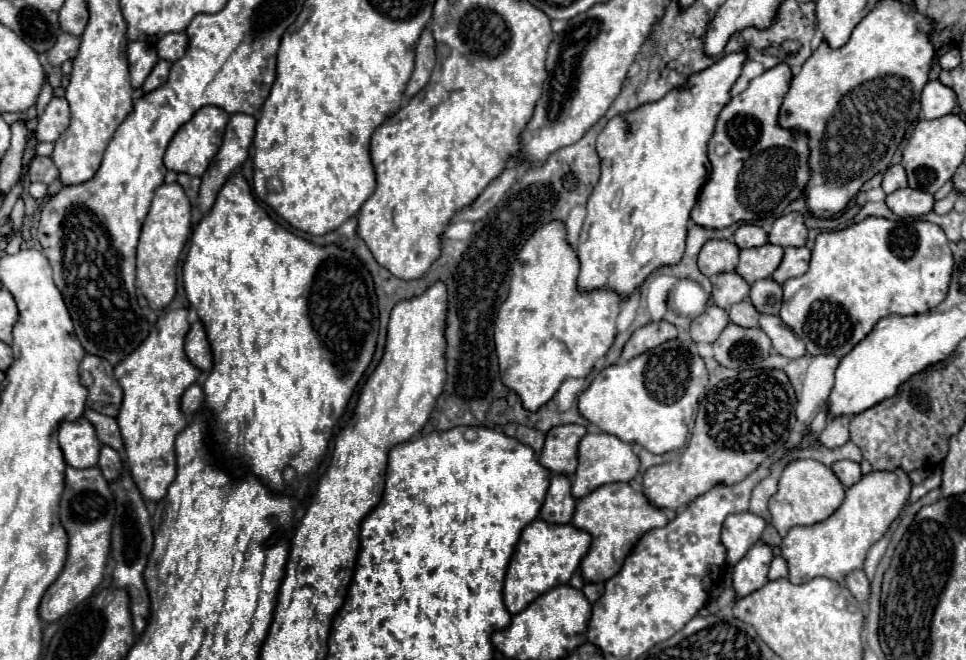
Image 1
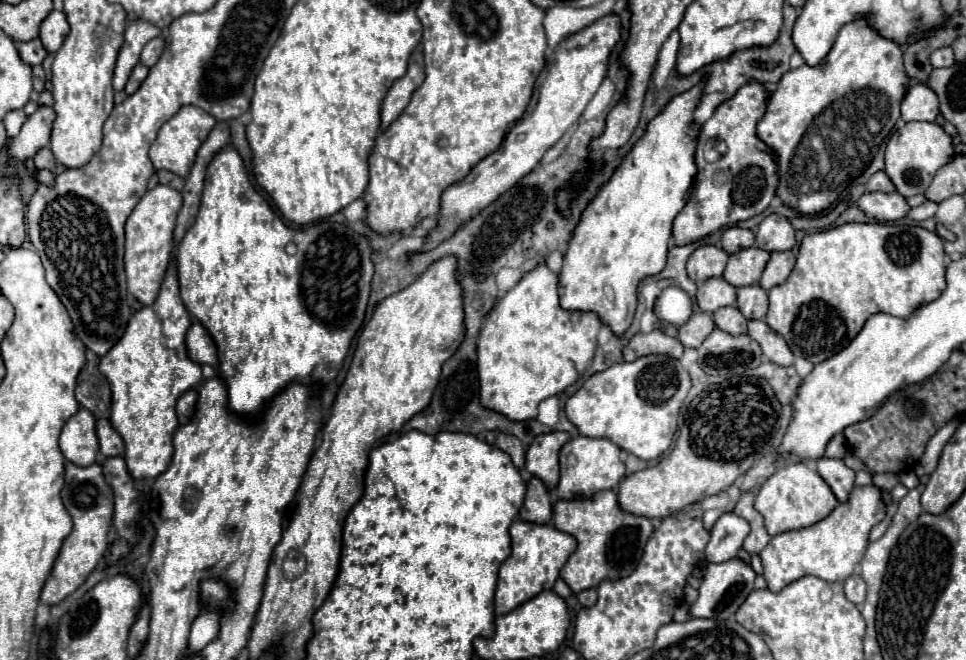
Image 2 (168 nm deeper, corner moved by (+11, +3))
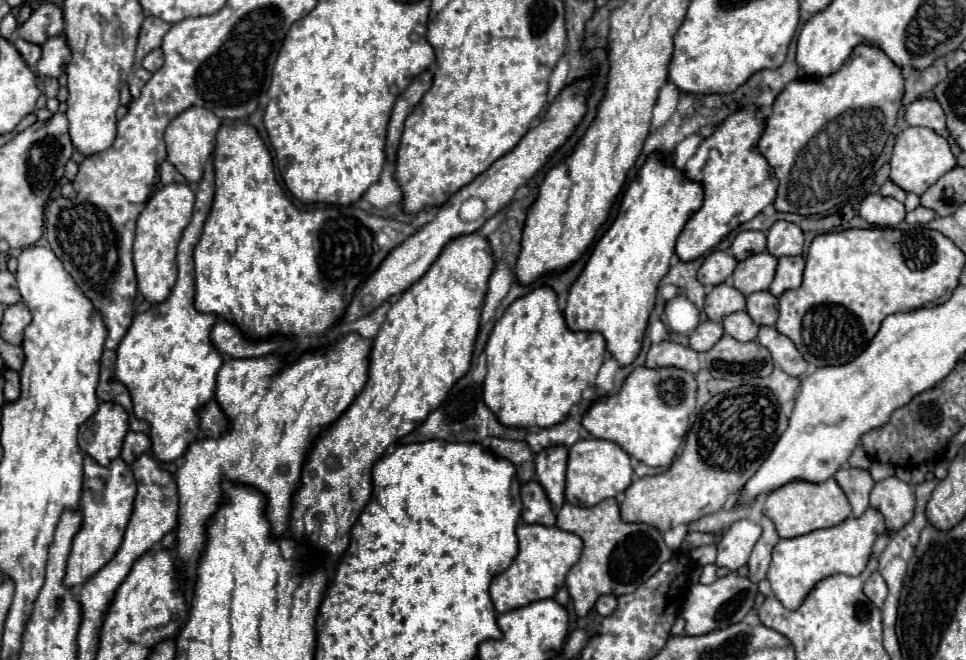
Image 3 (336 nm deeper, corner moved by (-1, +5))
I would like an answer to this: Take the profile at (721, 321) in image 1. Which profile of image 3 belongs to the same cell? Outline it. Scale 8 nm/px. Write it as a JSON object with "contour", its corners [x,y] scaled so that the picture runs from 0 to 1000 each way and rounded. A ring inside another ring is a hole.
{"contour":[[[730,486],[715,505],[713,526],[728,535],[728,532],[734,532],[746,511],[748,511],[748,495],[740,486]]]}

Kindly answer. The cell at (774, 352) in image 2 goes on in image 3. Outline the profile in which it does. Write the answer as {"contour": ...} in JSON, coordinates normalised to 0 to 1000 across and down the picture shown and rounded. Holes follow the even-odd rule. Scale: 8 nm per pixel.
{"contour":[[[788,495],[784,517],[796,529],[802,553],[806,553],[813,565],[817,565],[819,571],[825,571],[825,574],[833,571],[833,565],[835,565],[833,544],[829,541],[829,535],[821,523],[821,517],[817,517],[813,508],[804,505],[802,495]]]}

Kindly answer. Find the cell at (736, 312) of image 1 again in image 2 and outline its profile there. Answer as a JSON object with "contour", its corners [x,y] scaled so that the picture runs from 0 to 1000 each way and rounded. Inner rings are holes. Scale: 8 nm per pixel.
{"contour":[[[761,462],[755,465],[746,465],[738,474],[740,492],[757,508],[767,508],[773,505],[773,483],[767,477],[767,471],[763,471]]]}

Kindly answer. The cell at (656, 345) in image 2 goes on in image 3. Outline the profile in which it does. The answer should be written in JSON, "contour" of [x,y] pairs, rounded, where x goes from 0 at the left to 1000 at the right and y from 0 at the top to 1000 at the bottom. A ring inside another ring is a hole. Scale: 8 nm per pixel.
{"contour":[[[686,517],[682,523],[674,523],[670,535],[670,550],[668,556],[680,559],[680,556],[701,556],[709,559],[717,568],[722,568],[724,556],[724,538],[715,526],[707,526],[695,517]]]}

